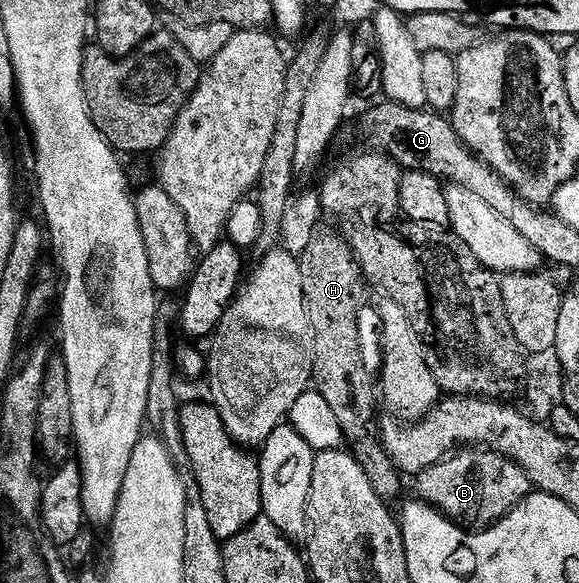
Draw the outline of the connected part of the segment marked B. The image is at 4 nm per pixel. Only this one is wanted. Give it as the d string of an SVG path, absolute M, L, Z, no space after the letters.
M468 446L451 453L415 477L414 484L419 499L469 530L495 524L522 504L533 491L528 476L515 462L483 446Z

